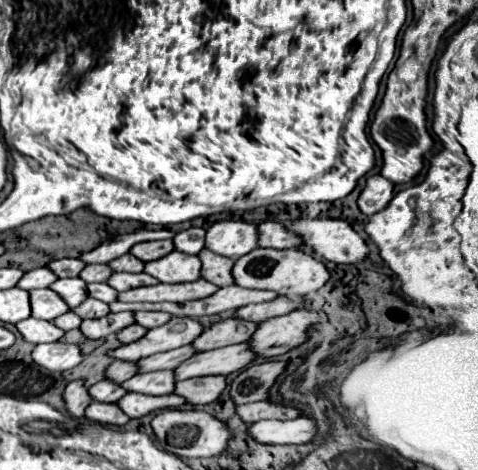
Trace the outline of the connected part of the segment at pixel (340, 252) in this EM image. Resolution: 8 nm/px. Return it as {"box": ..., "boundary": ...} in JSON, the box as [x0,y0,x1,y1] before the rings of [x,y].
{"box":[289,219,369,265],"boundary":[[[297,219],[289,225],[291,231],[305,237],[307,245],[327,261],[357,265],[369,259],[367,243],[341,219]]]}

